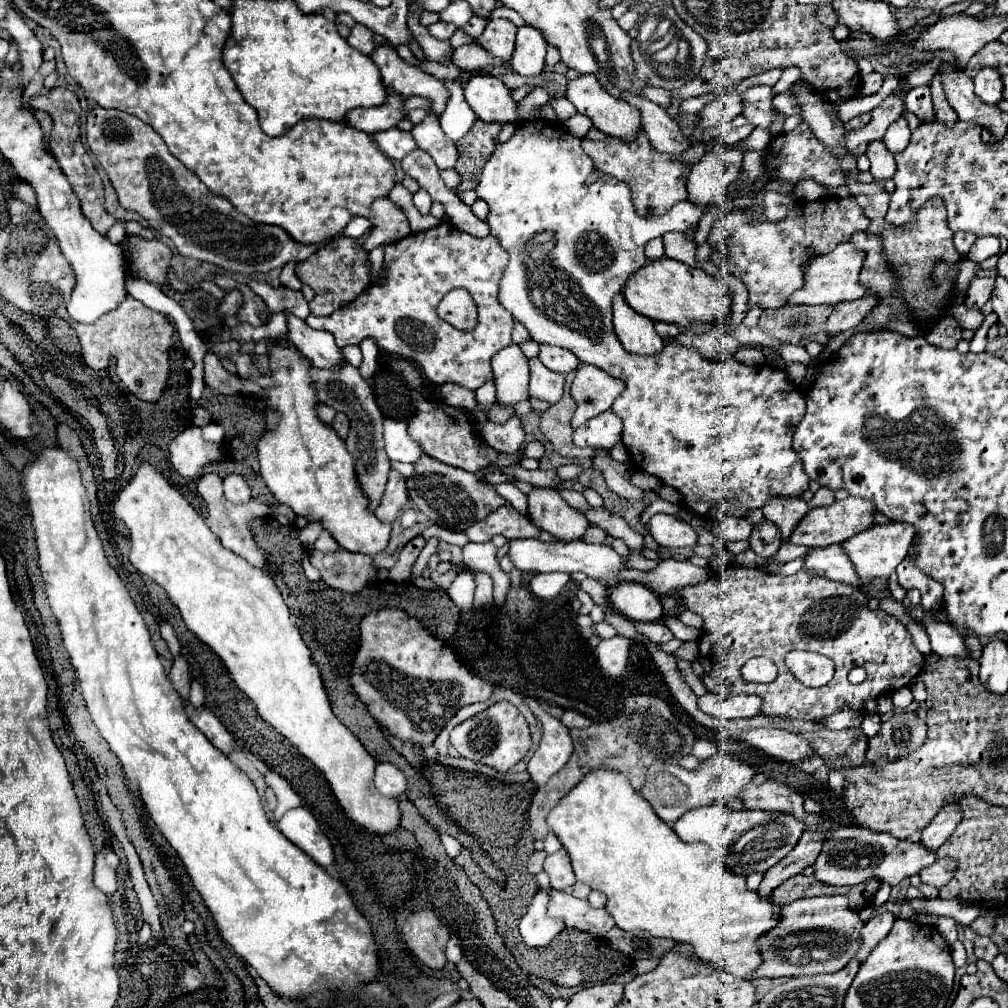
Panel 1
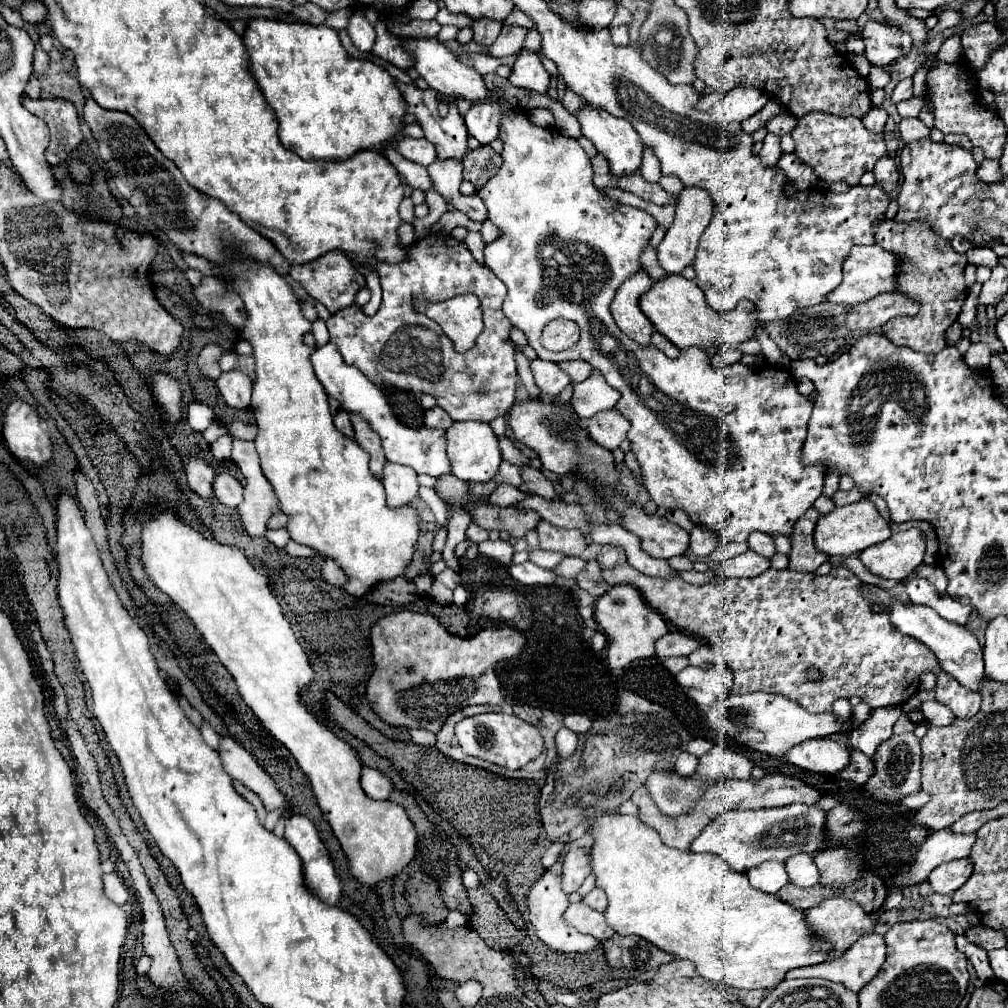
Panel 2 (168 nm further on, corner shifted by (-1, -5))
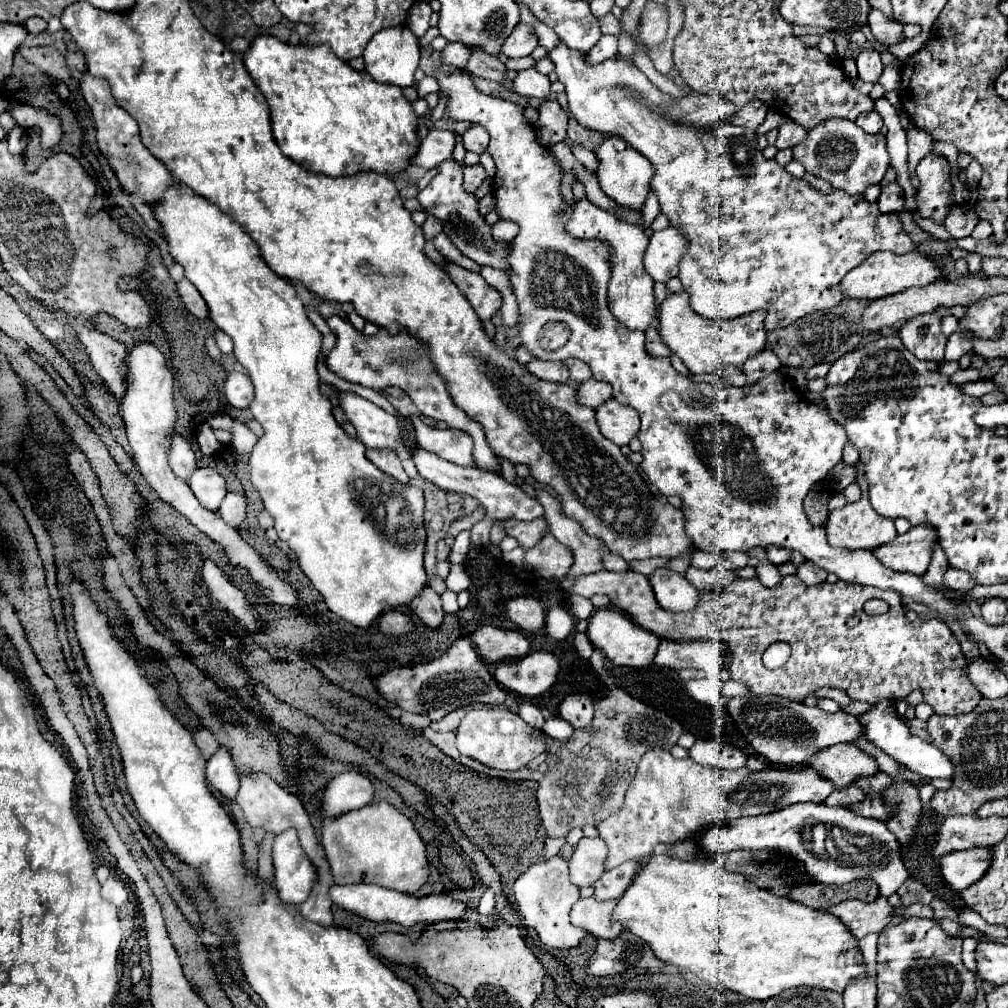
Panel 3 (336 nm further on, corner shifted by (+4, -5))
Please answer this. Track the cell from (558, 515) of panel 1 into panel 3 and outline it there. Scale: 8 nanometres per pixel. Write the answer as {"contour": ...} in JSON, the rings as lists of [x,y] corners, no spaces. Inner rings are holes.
{"contour":[[[549,532],[545,538],[541,538],[541,542],[537,542],[537,546],[527,550],[525,562],[531,564],[543,578],[561,578],[569,572],[573,556]]]}

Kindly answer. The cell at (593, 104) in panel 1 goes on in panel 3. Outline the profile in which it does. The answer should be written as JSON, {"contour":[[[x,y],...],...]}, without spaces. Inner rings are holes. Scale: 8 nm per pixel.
{"contour":[[[603,138],[599,146],[595,148],[595,154],[599,158],[599,170],[597,170],[597,180],[601,184],[601,190],[613,198],[619,206],[641,210],[649,192],[649,182],[653,176],[653,166],[649,160],[641,158],[637,150],[631,146],[625,146],[621,138]]]}

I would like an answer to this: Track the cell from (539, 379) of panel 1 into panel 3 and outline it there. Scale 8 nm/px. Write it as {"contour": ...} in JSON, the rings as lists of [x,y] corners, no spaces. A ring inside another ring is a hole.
{"contour":[[[531,360],[527,366],[525,366],[533,376],[541,378],[541,380],[547,380],[547,382],[557,382],[557,384],[563,384],[569,380],[569,370],[563,362],[545,362],[545,360]]]}

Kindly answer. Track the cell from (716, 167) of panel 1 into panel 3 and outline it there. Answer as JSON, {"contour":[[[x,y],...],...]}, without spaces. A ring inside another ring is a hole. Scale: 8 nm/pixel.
{"contour":[[[667,226],[661,232],[653,232],[649,246],[645,250],[645,270],[657,282],[667,282],[677,276],[679,262],[685,256],[689,242],[675,226]]]}

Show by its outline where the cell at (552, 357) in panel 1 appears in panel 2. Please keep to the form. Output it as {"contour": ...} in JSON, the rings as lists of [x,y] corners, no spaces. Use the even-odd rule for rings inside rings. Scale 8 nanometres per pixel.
{"contour":[[[570,360],[570,362],[562,362],[560,366],[562,366],[562,370],[566,370],[566,374],[570,374],[574,384],[586,380],[590,376],[590,372],[592,372],[592,366],[586,364],[584,360]]]}

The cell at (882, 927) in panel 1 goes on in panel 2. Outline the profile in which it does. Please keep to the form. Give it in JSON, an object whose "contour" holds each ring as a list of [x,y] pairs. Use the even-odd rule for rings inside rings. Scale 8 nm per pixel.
{"contour":[[[880,934],[862,936],[836,960],[826,960],[822,966],[792,970],[786,978],[826,978],[844,984],[852,992],[860,992],[882,968],[886,960],[886,944]]]}

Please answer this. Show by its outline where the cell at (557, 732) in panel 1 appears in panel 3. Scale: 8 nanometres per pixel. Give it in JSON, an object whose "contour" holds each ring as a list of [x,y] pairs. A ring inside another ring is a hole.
{"contour":[[[553,716],[549,720],[545,720],[545,726],[543,726],[543,732],[555,740],[569,740],[571,734],[573,734],[573,726],[569,722],[565,722],[563,718],[559,716]]]}

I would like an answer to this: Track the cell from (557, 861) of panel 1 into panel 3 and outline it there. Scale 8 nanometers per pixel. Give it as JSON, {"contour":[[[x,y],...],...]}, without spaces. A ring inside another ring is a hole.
{"contour":[[[581,838],[569,860],[571,882],[579,888],[591,886],[603,874],[605,856],[607,846],[601,842],[601,838]]]}

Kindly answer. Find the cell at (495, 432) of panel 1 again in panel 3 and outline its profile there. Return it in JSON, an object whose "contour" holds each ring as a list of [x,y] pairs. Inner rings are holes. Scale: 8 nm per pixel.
{"contour":[[[539,488],[535,490],[539,504],[545,508],[545,520],[549,522],[549,532],[567,548],[571,548],[575,562],[569,570],[569,578],[597,572],[603,568],[601,564],[601,542],[599,538],[593,538],[581,530],[581,524],[575,522],[575,518],[565,518],[561,514],[561,502],[551,496],[547,490]]]}

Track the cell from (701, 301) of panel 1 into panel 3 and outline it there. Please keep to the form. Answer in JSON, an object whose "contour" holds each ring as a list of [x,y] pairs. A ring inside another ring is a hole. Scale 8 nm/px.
{"contour":[[[685,290],[667,294],[659,306],[659,334],[669,350],[683,360],[683,364],[693,374],[723,374],[727,364],[743,366],[749,356],[755,356],[765,348],[765,310],[757,310],[751,314],[743,314],[731,320],[709,320],[693,312],[689,306],[689,294]]]}

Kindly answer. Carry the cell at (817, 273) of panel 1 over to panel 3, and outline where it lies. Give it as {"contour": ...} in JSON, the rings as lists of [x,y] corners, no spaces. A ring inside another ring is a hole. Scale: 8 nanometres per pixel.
{"contour":[[[877,252],[865,258],[861,266],[855,266],[845,274],[841,280],[841,292],[845,298],[857,298],[857,300],[875,300],[883,296],[891,296],[897,292],[903,292],[911,286],[927,286],[935,282],[941,276],[937,266],[929,258],[925,258],[921,252],[911,252],[911,254],[889,254],[889,252]]]}

